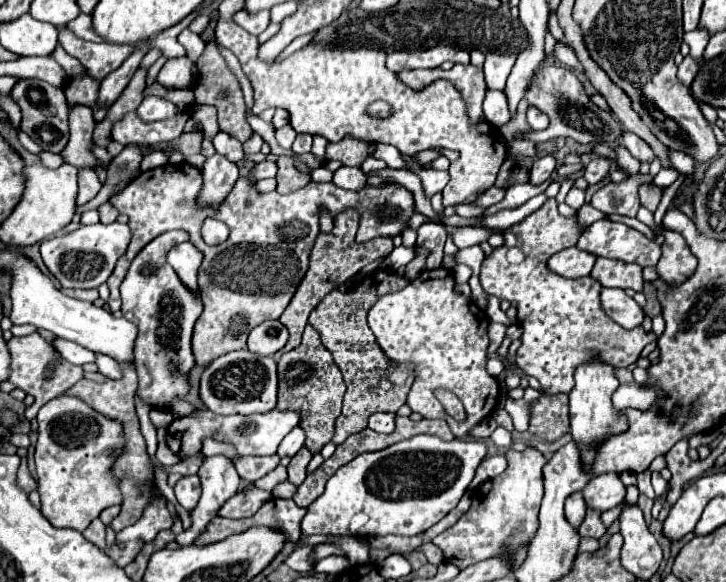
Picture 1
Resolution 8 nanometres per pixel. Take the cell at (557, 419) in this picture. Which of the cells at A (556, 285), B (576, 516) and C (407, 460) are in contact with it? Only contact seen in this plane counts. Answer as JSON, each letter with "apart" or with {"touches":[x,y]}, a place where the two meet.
{"A":{"touches":[555,393]},"B":"apart","C":"apart"}

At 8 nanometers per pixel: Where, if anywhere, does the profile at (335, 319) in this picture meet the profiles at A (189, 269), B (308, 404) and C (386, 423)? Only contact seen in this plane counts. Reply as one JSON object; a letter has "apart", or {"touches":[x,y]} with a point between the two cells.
{"A":"apart","B":{"touches":[338,369]},"C":{"touches":[379,412]}}

